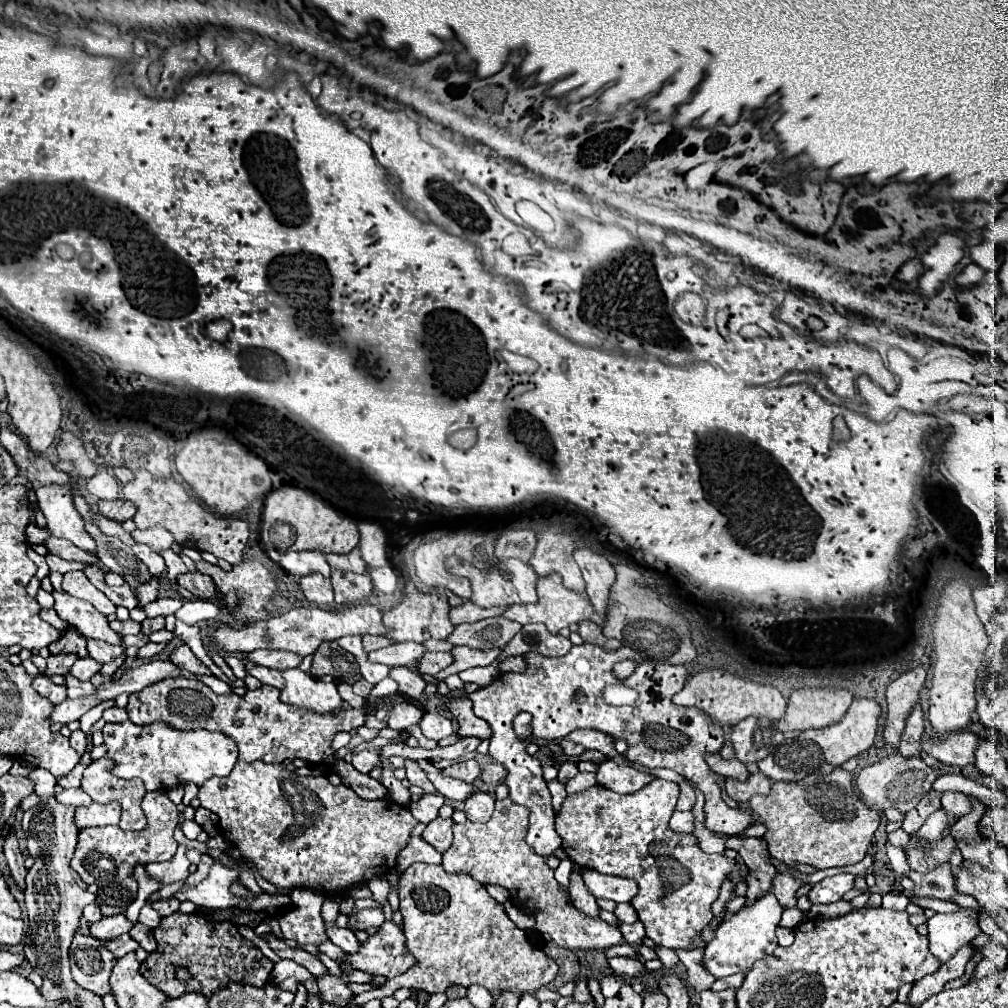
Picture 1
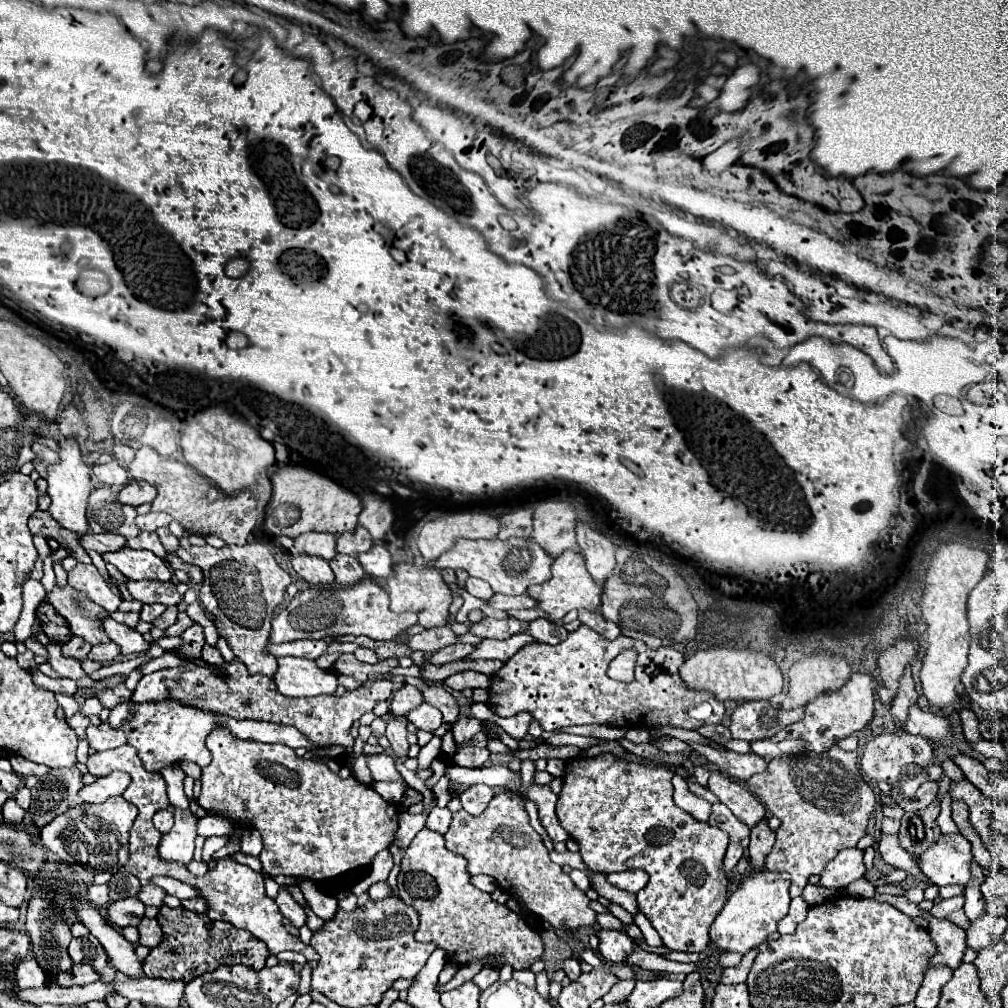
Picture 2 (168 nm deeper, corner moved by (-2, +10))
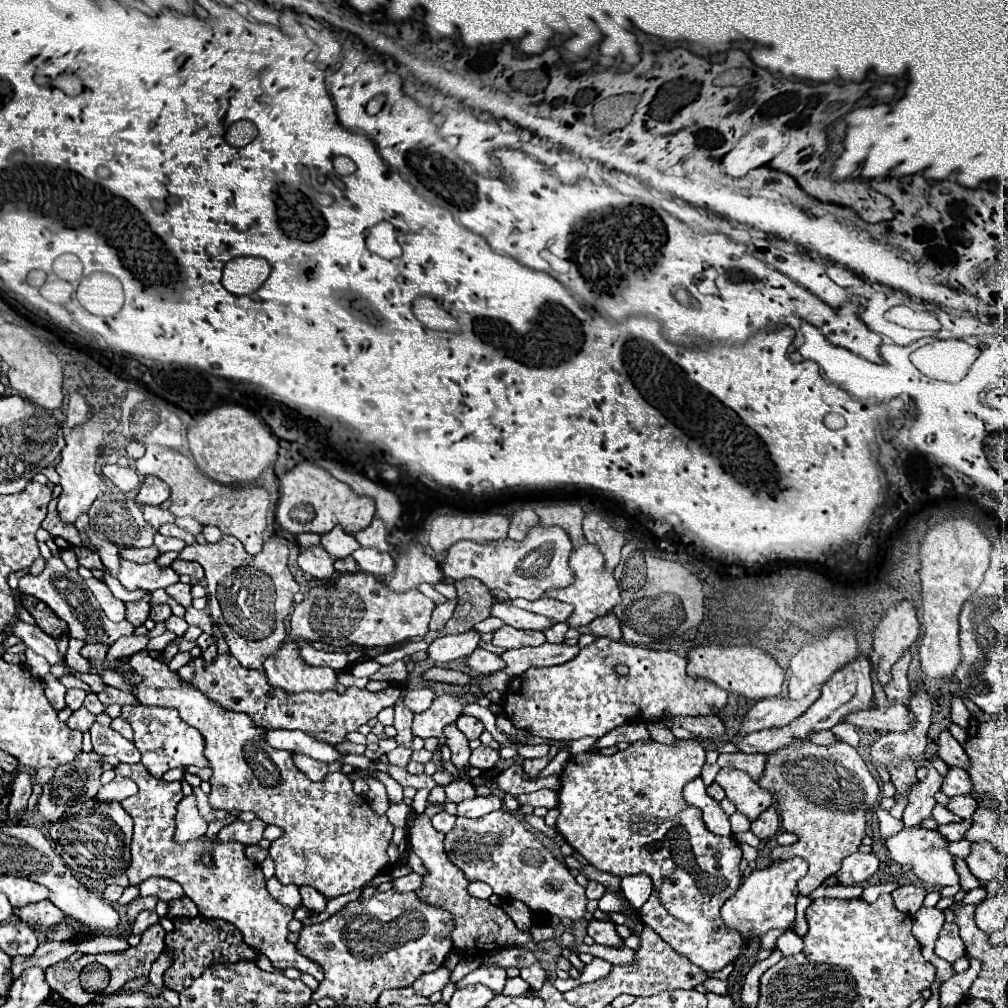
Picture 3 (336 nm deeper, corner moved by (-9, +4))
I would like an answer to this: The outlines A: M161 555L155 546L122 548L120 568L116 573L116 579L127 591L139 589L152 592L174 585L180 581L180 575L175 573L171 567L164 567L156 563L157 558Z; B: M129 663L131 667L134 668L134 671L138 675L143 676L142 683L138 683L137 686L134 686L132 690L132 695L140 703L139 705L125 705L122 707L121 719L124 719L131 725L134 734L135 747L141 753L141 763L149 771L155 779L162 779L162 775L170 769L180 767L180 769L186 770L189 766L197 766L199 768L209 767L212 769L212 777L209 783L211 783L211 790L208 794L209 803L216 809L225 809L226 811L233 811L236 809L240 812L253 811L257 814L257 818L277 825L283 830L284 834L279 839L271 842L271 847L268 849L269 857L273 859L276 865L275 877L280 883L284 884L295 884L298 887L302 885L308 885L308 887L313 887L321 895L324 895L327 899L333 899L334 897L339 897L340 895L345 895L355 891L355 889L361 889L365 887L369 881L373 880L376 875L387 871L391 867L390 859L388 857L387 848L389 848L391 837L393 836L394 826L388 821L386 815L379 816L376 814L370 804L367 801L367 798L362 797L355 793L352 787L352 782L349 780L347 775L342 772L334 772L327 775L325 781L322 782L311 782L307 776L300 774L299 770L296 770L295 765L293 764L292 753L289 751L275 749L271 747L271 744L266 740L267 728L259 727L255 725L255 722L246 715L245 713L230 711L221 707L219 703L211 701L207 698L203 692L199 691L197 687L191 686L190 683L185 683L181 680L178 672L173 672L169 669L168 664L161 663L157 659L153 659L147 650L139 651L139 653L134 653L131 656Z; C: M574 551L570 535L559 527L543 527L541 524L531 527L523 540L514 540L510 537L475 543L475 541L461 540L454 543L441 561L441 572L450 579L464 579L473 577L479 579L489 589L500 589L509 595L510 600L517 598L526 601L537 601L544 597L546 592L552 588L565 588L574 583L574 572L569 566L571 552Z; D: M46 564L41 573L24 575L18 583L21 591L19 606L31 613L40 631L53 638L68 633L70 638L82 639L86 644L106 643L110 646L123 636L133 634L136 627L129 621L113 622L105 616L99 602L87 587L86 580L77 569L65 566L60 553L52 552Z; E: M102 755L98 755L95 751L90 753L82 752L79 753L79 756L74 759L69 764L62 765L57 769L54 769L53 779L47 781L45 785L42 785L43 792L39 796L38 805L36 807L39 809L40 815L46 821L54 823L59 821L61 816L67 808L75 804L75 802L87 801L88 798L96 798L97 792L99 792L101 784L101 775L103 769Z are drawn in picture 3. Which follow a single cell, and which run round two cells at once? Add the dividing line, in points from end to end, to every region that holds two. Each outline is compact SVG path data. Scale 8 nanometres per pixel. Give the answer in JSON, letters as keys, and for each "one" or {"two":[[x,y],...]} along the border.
{"A":{"two":[[120,558],[123,557],[139,563],[155,561]]},"B":{"two":[[140,704],[172,707],[201,736],[203,740],[202,754],[208,766]]},"C":"one","D":{"two":[[21,594],[32,594],[42,600],[65,623],[67,632]]},"E":"one"}

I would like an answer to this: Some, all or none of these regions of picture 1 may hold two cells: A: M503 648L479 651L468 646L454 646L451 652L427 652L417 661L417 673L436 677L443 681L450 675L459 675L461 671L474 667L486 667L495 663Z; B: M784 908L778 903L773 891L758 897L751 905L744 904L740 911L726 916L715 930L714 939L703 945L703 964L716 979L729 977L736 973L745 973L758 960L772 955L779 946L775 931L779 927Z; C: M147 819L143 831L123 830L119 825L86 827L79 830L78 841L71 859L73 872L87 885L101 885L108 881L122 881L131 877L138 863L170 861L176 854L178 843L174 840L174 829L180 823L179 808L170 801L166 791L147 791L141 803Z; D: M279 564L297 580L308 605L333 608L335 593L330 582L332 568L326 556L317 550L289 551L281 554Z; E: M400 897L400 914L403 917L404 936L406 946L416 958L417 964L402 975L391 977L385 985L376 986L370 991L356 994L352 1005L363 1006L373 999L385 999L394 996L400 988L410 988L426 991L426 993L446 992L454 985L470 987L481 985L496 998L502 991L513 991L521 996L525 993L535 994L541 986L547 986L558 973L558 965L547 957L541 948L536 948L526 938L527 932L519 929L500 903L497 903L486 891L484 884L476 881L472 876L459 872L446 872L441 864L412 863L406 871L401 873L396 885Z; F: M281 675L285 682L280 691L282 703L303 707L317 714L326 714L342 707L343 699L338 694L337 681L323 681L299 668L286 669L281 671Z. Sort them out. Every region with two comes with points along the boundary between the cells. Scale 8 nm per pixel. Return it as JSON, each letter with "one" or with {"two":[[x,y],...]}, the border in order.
{"A":{"two":[[451,651],[453,660],[436,676]]},"B":"one","C":"one","D":{"two":[[329,578],[315,571],[303,574],[296,579]]},"E":"one","F":"one"}

